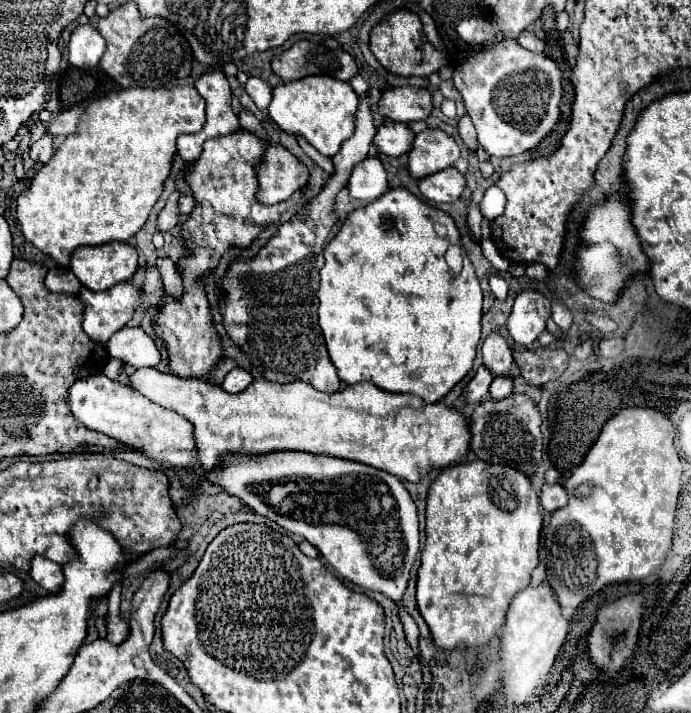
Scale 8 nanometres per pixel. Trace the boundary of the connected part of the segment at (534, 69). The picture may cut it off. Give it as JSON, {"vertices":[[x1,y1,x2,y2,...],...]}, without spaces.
{"vertices":[[502,39,500,43,472,55,464,63,460,63,454,69,454,87,458,89,466,113,470,115,476,133,478,133,478,143,484,147,484,151,490,157,510,157,510,155,520,155,524,151,534,149,542,137,546,137,558,117,560,117,560,95,562,95,562,73,558,65,548,59,544,53,532,53,524,47,520,47,514,39]]}

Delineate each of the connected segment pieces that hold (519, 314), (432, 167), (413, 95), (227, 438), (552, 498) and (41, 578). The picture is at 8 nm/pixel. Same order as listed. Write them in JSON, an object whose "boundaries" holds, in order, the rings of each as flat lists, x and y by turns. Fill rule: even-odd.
{"boundaries":[[[520,291,514,299,514,307,512,307,512,315,508,319,508,331,512,335,512,339,518,345,530,345,532,341,538,339,538,335,542,333,542,329,546,329,546,319,550,317,550,301,546,295,538,293,538,291]],[[426,129,426,131,416,135,414,147,408,153,408,171,410,171,410,177,416,179,416,181,424,179,424,177,428,177,432,173,438,173,438,171,450,167,458,157,460,157,460,147,454,143,452,137,448,137,440,129]],[[410,85,392,87,382,93,378,109,384,117,410,123,430,117,432,113,432,95,428,89,414,89]],[[142,367,130,377,132,389,176,411,194,425,198,467,212,471,222,465,222,455,264,455,270,451,306,451,332,455,382,469,398,479,418,483,432,469,460,463,470,449,470,425,462,411,444,403,424,403,416,395,388,393,372,383,348,385,338,393,322,393,310,383,280,385,256,379,246,391,230,395,222,387,180,379,158,369]],[[544,485,542,487,542,493,540,493,540,503,542,503,542,507,546,509,546,511,556,511,556,509,560,509,560,507,564,507,566,503,568,503,568,495,566,495,566,491,564,491,564,487,562,485]],[[34,557,32,563,30,563,30,571,28,575,46,591,50,593,56,593,58,587,62,585,64,581,64,575,62,575,62,567,46,557]]]}

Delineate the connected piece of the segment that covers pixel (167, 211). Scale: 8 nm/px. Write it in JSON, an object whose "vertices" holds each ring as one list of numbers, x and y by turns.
{"vertices":[[174,191,168,201,166,207,162,209,162,213,158,215,158,229,160,231,172,231,178,225,178,199,180,199,180,191]]}

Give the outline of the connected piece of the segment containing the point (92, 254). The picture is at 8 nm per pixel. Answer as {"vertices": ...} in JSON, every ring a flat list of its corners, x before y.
{"vertices":[[124,241,100,247,78,247,70,257,70,271,92,291,106,291,116,283,132,279,138,269,138,253]]}

